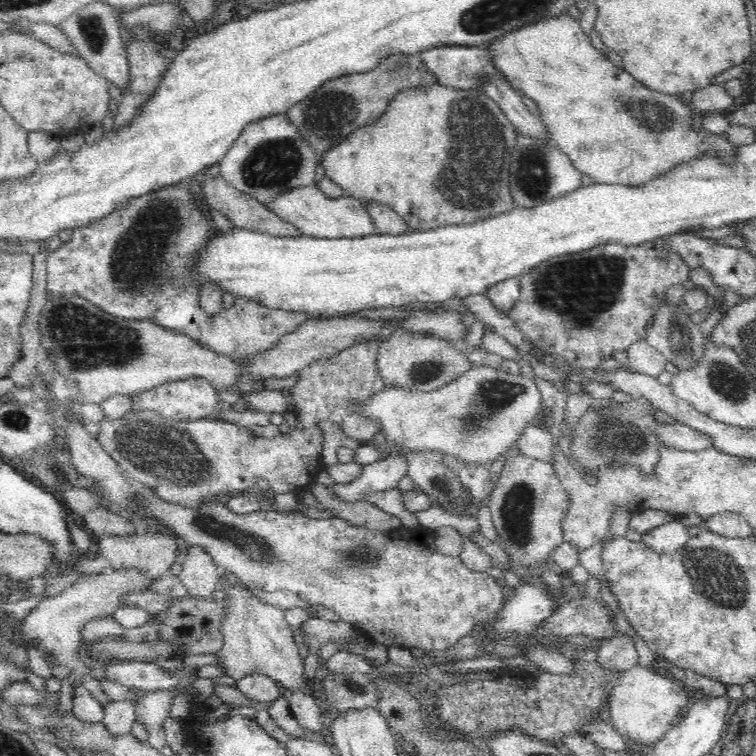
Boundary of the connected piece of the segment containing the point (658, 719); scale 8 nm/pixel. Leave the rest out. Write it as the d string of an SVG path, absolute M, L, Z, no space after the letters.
M634 666L623 671L618 684L609 694L610 722L614 734L620 735L633 746L648 748L658 742L670 730L672 721L686 706L693 692L679 681L672 681L655 673L650 667Z

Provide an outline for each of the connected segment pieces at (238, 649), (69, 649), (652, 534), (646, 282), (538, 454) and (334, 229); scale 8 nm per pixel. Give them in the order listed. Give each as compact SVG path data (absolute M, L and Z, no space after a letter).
M222 577L218 580L221 591L225 594L225 615L222 619L221 631L223 646L216 653L220 668L224 668L224 680L235 682L256 672L268 676L279 683L283 693L303 692L316 699L314 689L306 687L304 658L300 655L300 641L292 632L290 624L284 619L285 609L266 604L256 598L253 591L246 586L230 585Z
M109 568L107 573L101 571L97 575L82 577L55 597L45 598L25 618L18 621L17 634L21 638L18 644L41 651L45 660L48 660L50 655L58 664L69 668L69 675L61 680L59 708L65 709L65 712L70 712L74 708L72 700L74 690L78 688L76 684L81 684L82 678L90 672L90 667L78 658L84 643L82 626L90 620L112 615L118 607L124 606L125 594L147 590L149 584L155 580L156 578L149 578L135 568Z
M680 521L668 522L642 534L642 541L658 553L676 552L692 537L693 530Z
M664 237L636 246L617 242L598 245L584 252L556 256L523 274L521 296L508 315L524 338L530 340L535 352L559 356L578 369L597 370L601 368L602 360L612 356L614 350L627 350L631 344L645 340L648 324L652 323L662 296L670 286L689 280L689 272L685 260L665 247Z
M533 422L525 427L523 436L519 438L517 443L517 451L526 457L537 458L552 464L556 445L557 438Z
M317 185L288 188L270 204L264 204L274 214L294 225L303 235L316 238L362 237L374 235L374 219L364 203L352 196L330 198Z

